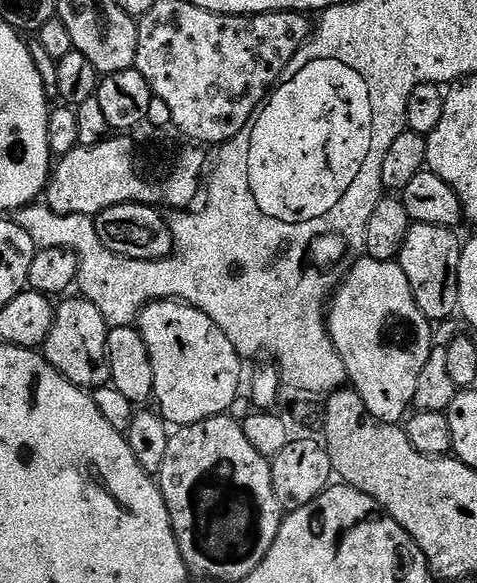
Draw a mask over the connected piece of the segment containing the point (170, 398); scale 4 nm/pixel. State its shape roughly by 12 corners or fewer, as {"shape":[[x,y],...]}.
{"shape":[[180,301],[141,310],[162,421],[230,412],[243,361]]}

